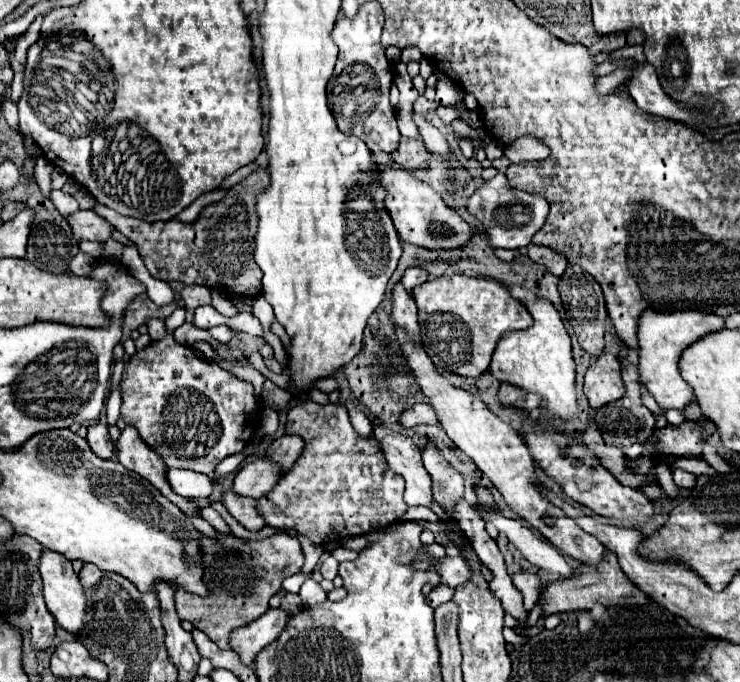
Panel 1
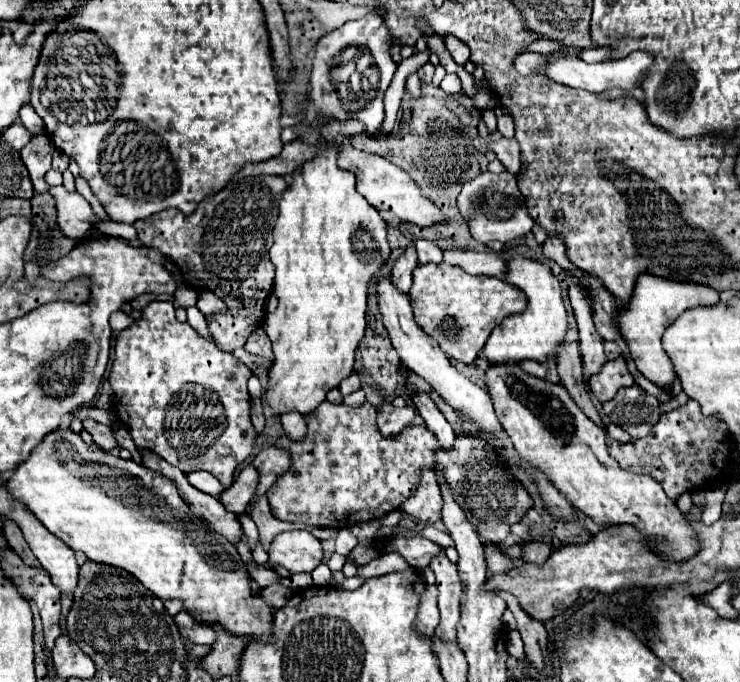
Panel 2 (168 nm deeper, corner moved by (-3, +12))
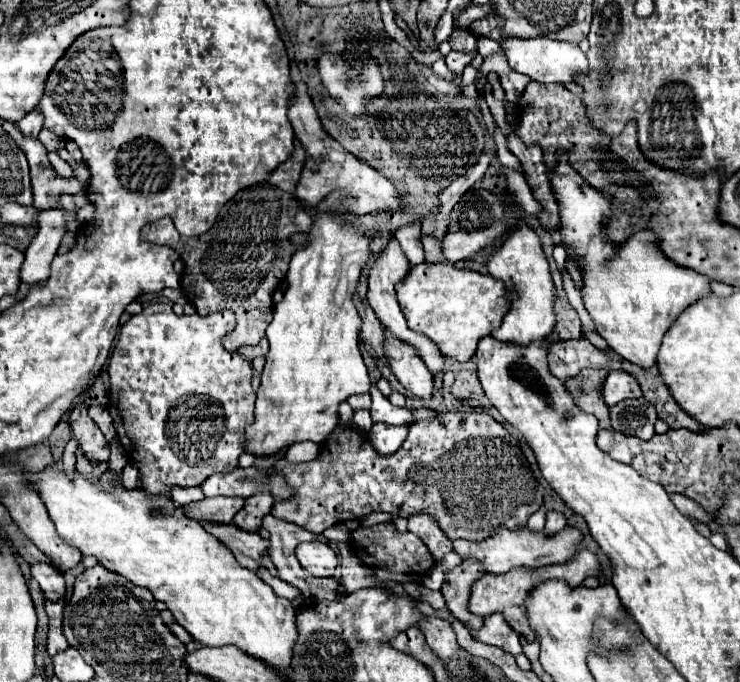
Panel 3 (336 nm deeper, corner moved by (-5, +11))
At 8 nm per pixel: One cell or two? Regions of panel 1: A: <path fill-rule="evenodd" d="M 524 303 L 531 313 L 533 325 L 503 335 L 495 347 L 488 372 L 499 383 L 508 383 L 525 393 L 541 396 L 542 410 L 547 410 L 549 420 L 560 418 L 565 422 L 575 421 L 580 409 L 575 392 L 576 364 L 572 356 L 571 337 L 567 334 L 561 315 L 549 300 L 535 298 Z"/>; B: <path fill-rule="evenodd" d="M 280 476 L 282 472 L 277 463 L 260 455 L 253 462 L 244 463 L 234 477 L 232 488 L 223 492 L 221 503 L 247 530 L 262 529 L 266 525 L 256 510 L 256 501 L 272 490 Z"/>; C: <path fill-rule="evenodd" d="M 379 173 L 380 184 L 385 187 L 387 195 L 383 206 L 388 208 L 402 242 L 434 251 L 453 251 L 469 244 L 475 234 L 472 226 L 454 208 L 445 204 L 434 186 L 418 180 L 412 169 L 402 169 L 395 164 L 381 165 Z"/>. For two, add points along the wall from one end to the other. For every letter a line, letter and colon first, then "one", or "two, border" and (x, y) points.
A: one
B: two, border (232, 488), (236, 493), (252, 497), (255, 501)
C: one

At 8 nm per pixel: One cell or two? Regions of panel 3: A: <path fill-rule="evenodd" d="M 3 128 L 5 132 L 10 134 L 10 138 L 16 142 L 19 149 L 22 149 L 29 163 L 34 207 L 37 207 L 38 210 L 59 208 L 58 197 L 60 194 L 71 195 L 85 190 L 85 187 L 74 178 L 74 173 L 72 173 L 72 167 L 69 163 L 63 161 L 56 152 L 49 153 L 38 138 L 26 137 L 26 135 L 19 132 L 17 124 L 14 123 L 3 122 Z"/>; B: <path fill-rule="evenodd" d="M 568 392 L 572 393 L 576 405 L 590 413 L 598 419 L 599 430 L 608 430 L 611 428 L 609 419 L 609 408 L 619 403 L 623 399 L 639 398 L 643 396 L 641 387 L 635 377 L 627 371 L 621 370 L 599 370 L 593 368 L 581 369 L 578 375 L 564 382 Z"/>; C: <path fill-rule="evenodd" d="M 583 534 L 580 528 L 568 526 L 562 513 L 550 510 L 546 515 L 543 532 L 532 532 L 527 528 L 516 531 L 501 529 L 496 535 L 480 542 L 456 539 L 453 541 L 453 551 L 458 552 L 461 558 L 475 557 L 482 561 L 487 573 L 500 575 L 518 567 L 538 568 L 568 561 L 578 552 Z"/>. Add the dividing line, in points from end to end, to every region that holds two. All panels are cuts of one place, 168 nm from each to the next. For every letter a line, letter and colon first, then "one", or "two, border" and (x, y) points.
A: two, border (49, 153), (48, 159), (52, 168), (64, 178), (73, 178)
B: two, border (609, 370), (601, 386), (602, 400), (609, 407)
C: two, border (567, 526), (553, 535), (547, 535), (543, 532)

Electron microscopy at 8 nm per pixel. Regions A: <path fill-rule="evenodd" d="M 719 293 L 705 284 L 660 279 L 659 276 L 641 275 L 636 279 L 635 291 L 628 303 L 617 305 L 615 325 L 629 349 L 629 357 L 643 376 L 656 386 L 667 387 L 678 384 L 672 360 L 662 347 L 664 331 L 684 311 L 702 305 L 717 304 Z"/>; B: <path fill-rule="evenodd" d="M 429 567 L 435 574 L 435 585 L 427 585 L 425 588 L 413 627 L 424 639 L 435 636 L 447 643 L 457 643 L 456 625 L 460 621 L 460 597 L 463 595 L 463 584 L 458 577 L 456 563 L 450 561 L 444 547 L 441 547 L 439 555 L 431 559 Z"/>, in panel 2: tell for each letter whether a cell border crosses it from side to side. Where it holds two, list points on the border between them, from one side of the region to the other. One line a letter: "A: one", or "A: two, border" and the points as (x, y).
A: one
B: two, border (434, 585), (437, 587), (438, 593), (436, 601), (438, 622), (434, 631), (435, 635)

